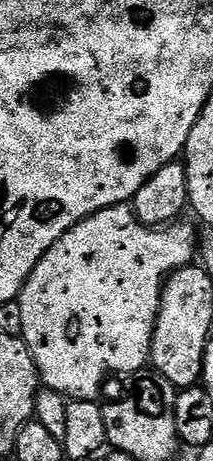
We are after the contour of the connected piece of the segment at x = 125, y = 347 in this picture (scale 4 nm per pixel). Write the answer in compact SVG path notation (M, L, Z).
M130 204L114 205L111 208L102 209L100 213L95 213L92 217L86 217L84 221L77 223L65 235L61 235L61 239L57 239L57 243L53 243L53 247L49 247L49 251L43 256L41 263L37 263L33 275L29 275L29 279L23 284L23 289L17 298L22 314L23 342L29 347L29 351L37 363L39 380L46 388L57 391L63 397L70 398L72 401L93 401L100 396L98 393L103 389L103 380L110 373L135 375L148 368L151 360L151 344L155 334L156 319L159 314L160 295L163 293L163 283L172 273L192 264L195 259L197 231L191 224L185 222L172 222L170 225L158 229L141 224L136 219L135 212Z

